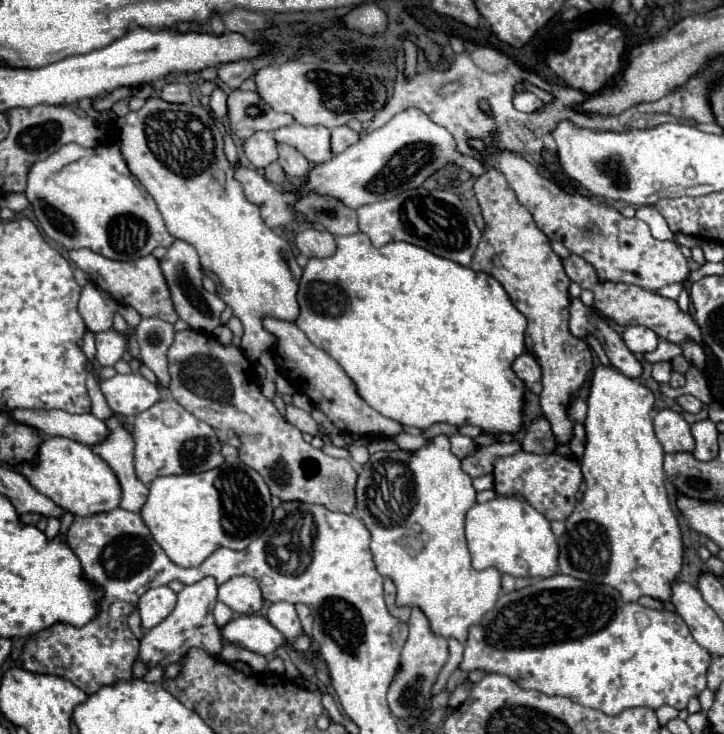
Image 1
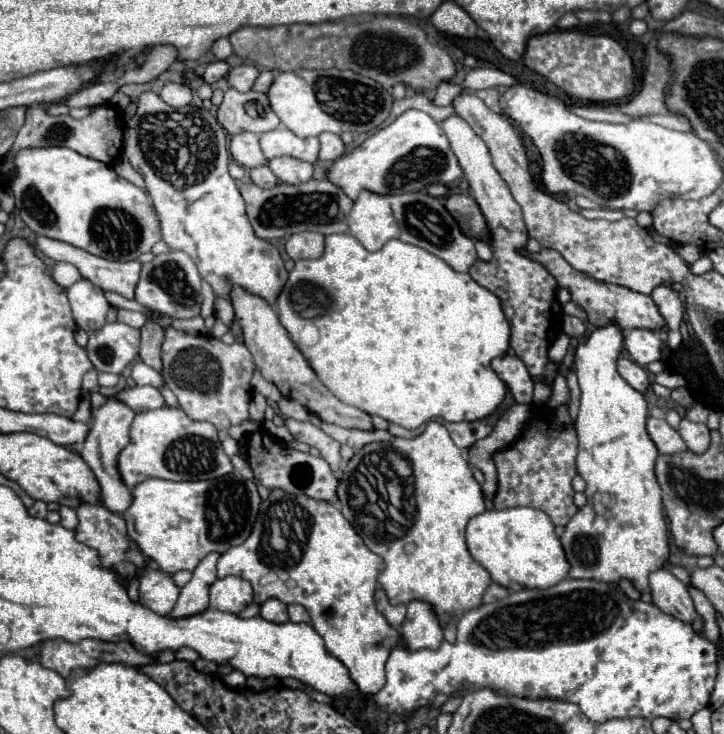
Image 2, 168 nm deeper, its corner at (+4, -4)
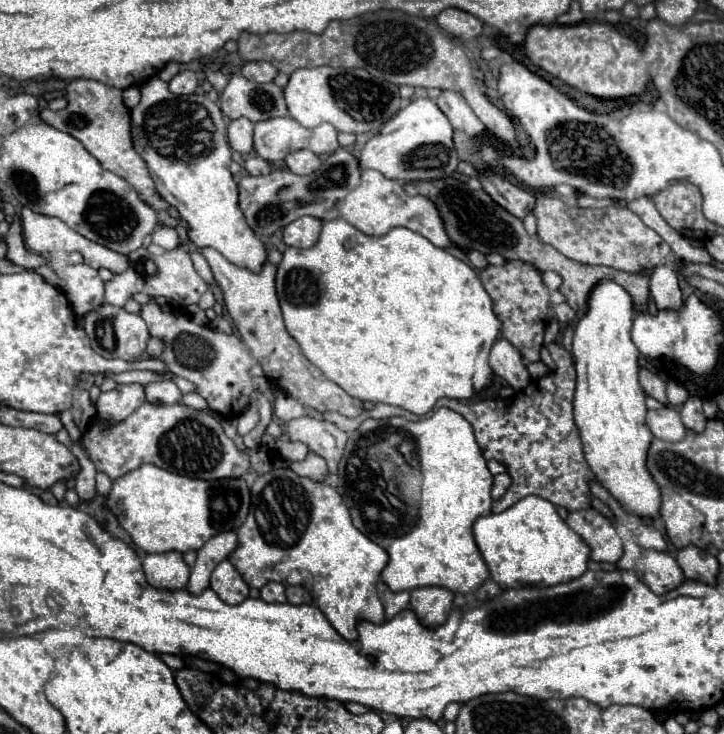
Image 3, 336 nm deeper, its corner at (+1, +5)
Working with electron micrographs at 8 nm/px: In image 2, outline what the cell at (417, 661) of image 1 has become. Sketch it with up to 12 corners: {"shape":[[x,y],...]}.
{"shape":[[410,601],[402,623],[408,649],[438,649],[444,635],[426,601]]}

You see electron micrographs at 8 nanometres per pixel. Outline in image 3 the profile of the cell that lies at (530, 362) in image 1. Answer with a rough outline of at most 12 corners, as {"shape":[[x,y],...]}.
{"shape":[[493,344],[489,364],[517,392],[531,380],[521,352]]}

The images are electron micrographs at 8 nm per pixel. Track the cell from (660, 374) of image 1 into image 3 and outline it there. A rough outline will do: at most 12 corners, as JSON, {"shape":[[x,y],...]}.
{"shape":[[675,380],[667,382],[667,400],[681,406],[689,394]]}

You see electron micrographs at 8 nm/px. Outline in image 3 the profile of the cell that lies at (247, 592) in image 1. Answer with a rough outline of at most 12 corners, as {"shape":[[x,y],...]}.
{"shape":[[223,560],[211,574],[211,590],[227,604],[249,598],[237,568]]}

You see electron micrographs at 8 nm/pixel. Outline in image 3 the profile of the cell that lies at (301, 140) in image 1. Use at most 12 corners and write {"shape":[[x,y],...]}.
{"shape":[[291,116],[257,122],[253,148],[267,162],[307,148],[313,128]]}

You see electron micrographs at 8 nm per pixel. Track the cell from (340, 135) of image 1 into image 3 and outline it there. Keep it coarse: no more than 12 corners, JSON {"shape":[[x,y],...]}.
{"shape":[[331,124],[313,128],[309,150],[331,154],[339,132]]}

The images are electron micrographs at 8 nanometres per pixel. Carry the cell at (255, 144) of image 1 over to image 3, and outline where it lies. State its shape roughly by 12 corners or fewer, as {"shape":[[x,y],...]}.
{"shape":[[229,122],[229,144],[239,154],[253,152],[253,122]]}

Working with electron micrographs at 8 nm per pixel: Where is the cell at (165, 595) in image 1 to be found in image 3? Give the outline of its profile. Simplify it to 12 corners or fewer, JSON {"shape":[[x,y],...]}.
{"shape":[[179,552],[147,554],[153,588],[185,588],[189,566]]}

